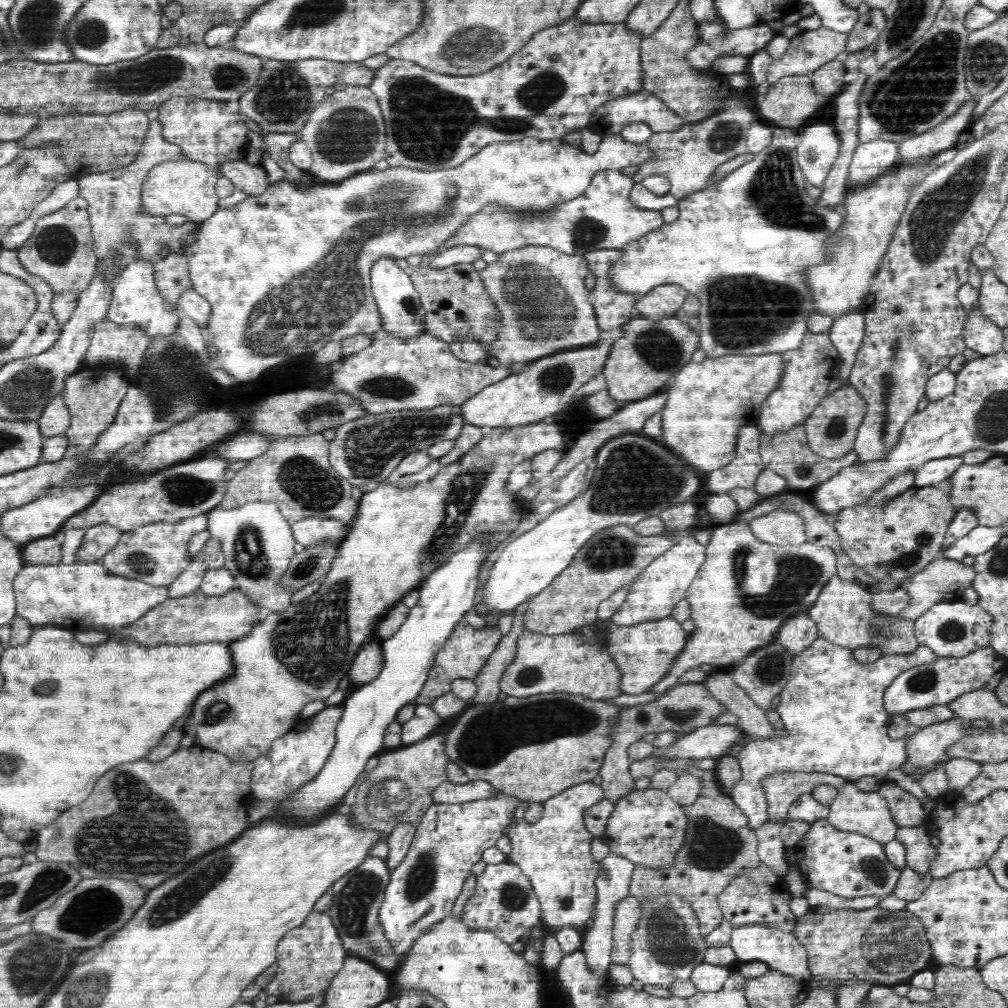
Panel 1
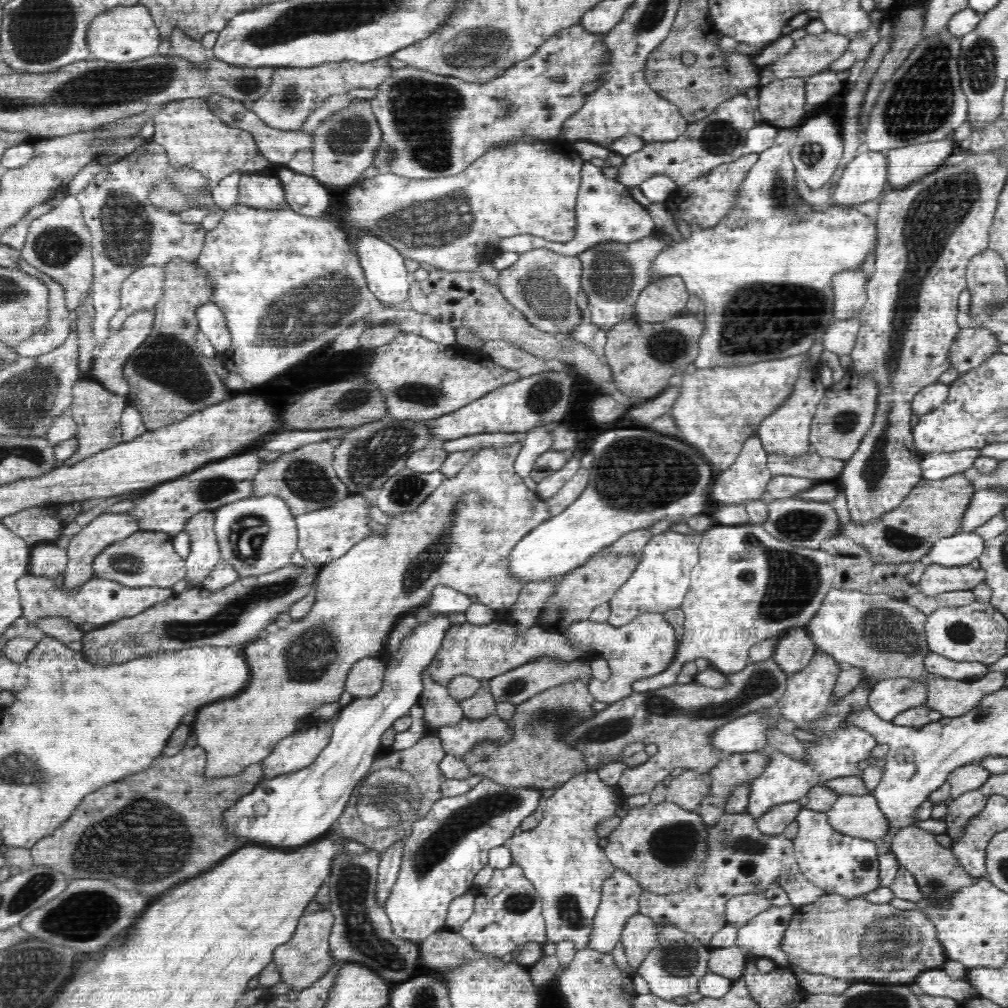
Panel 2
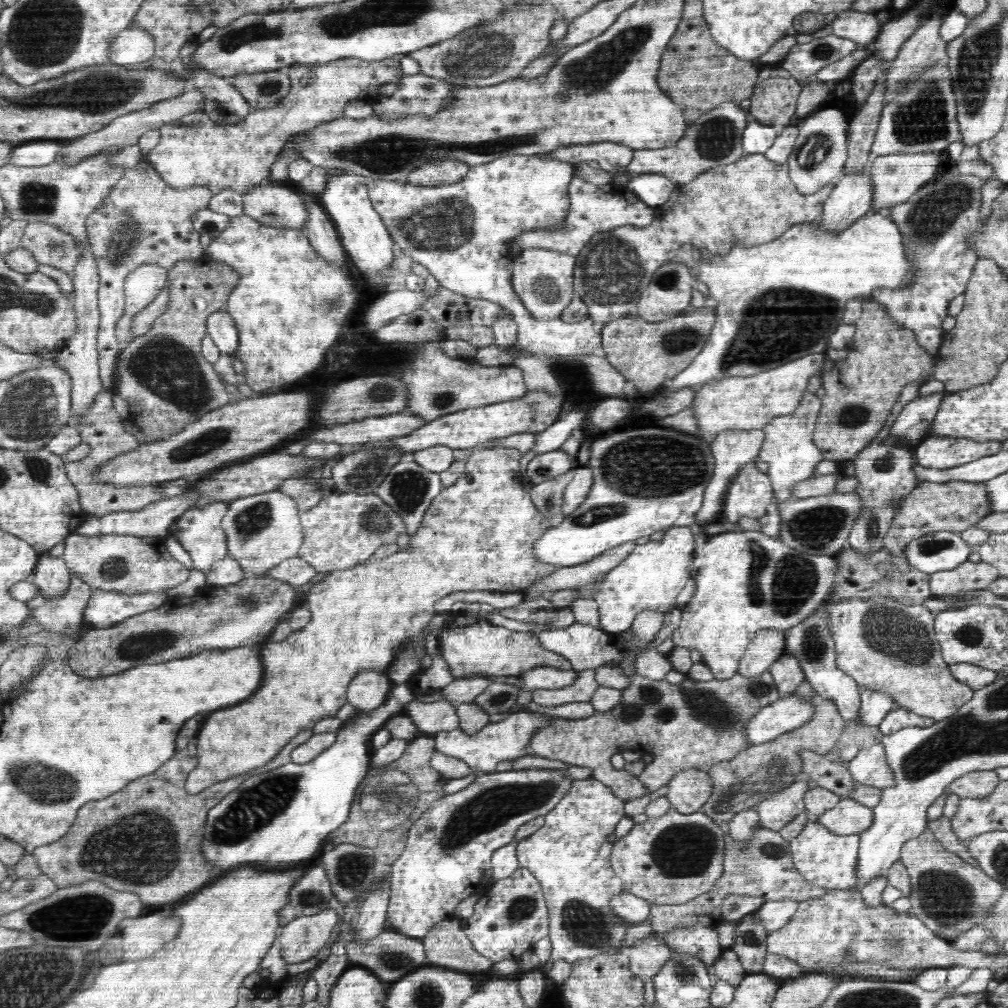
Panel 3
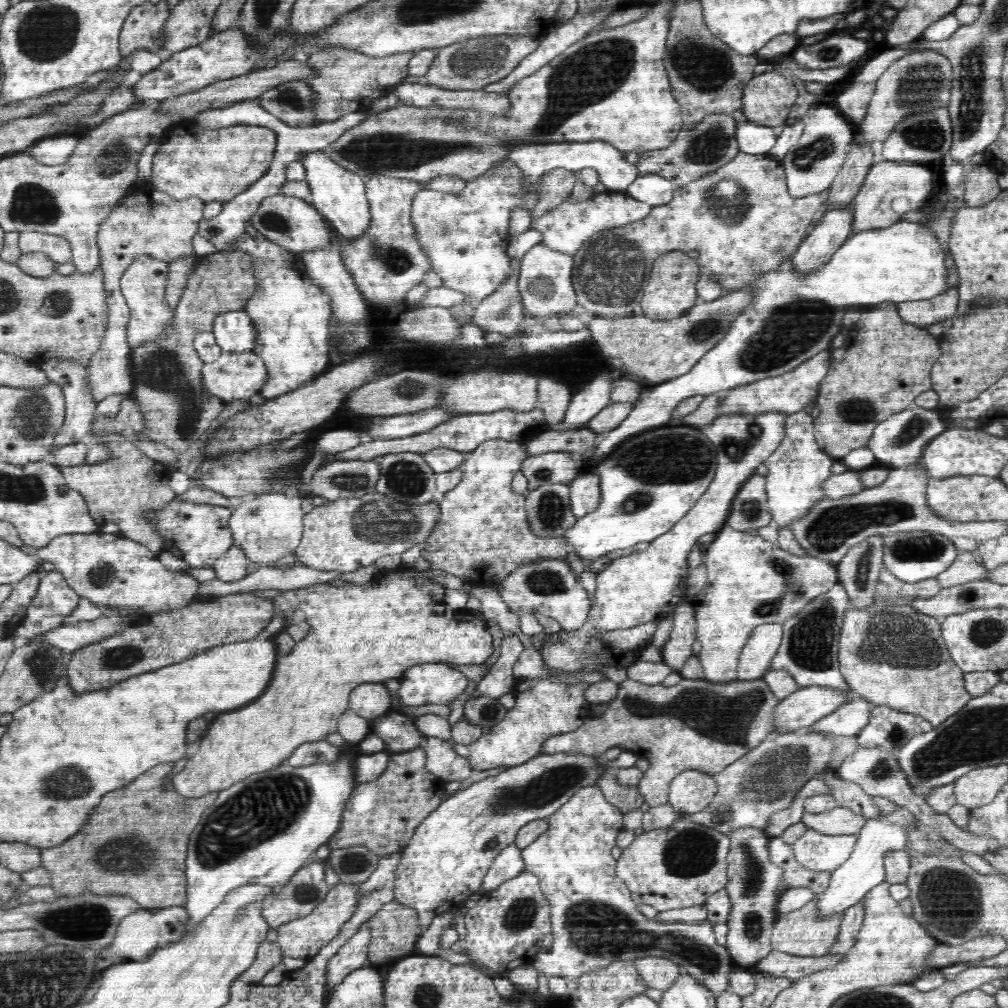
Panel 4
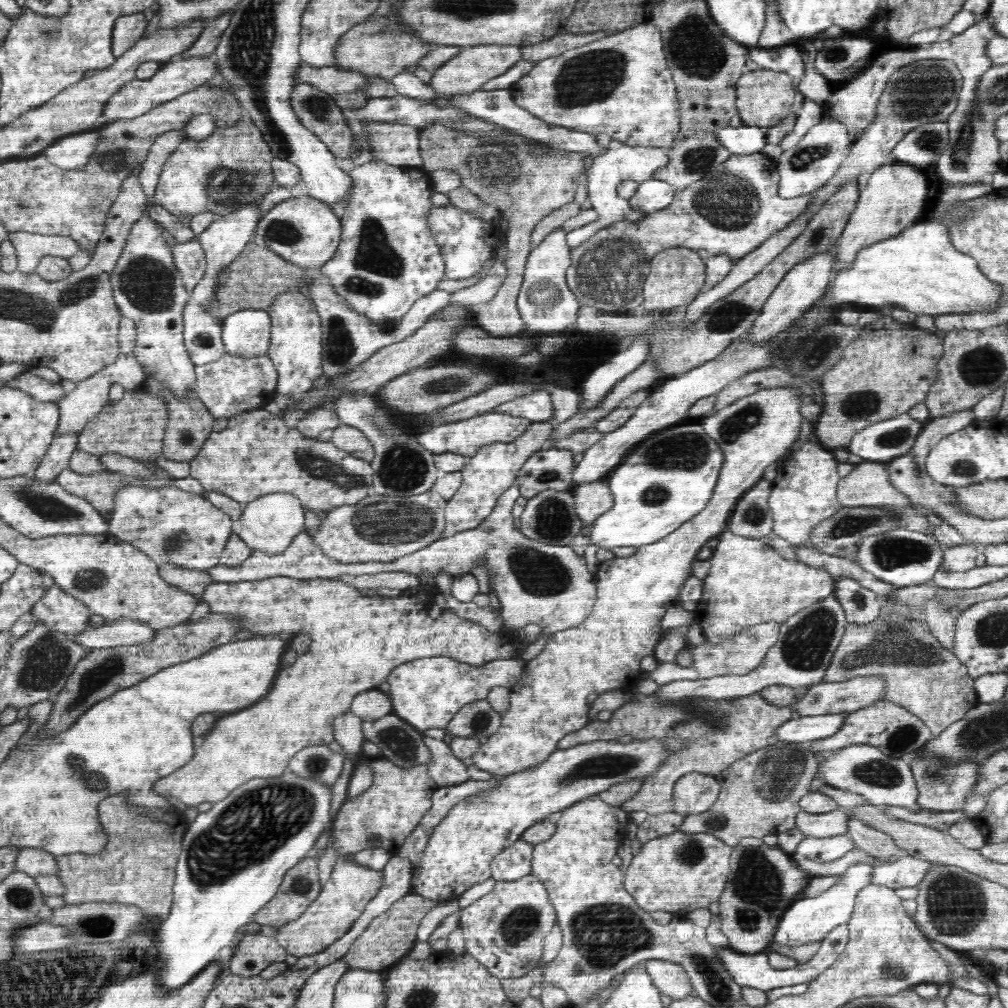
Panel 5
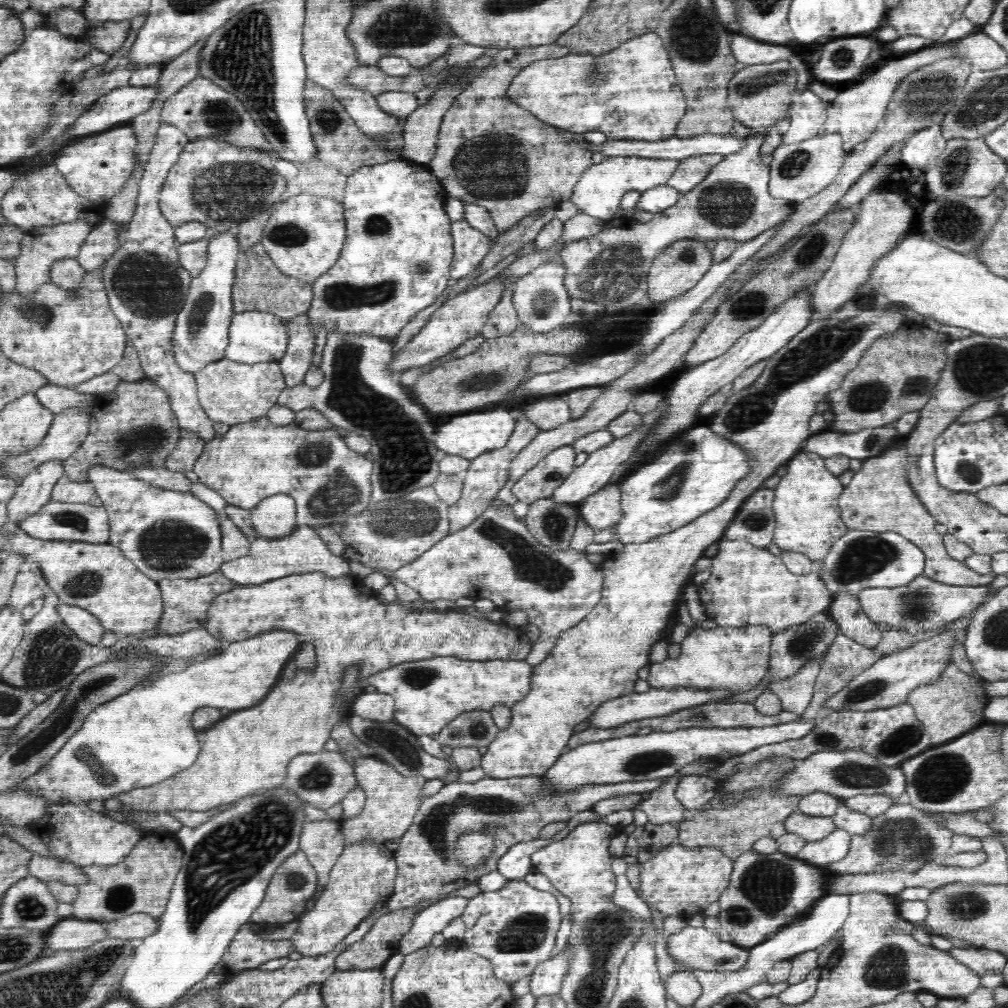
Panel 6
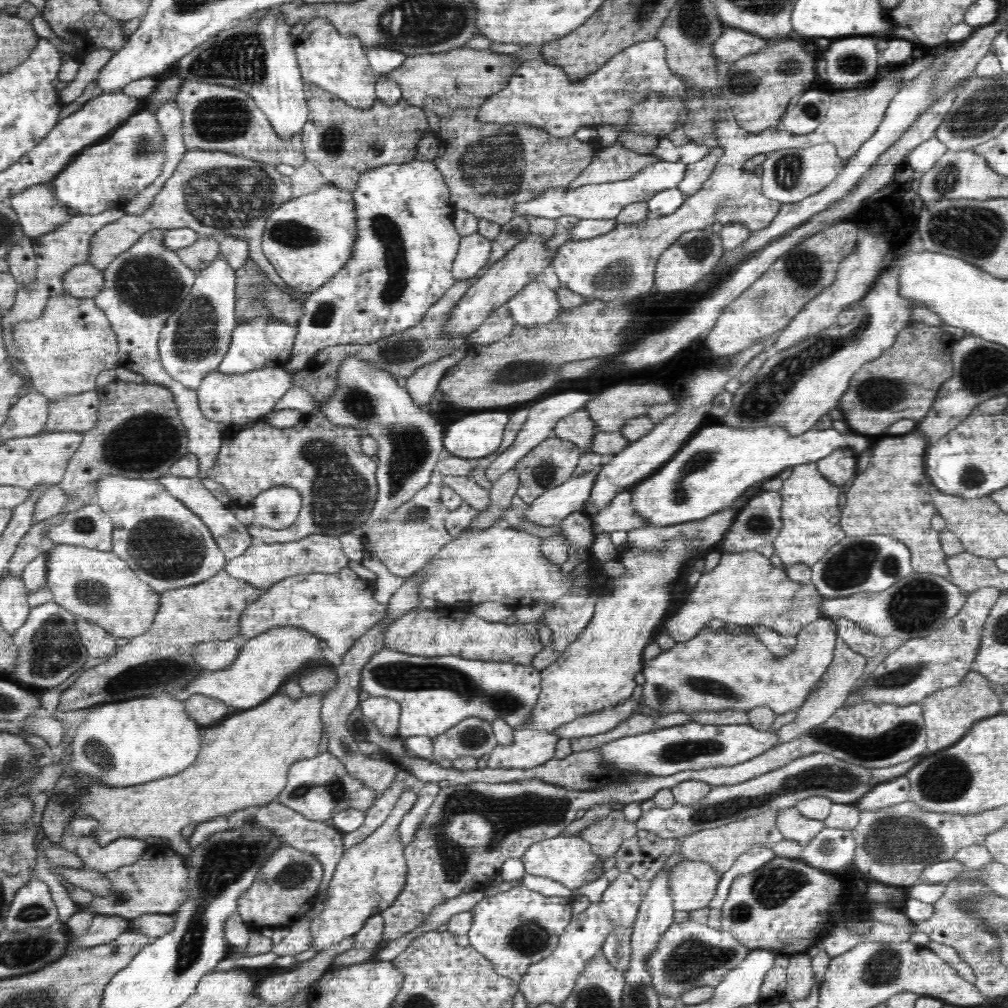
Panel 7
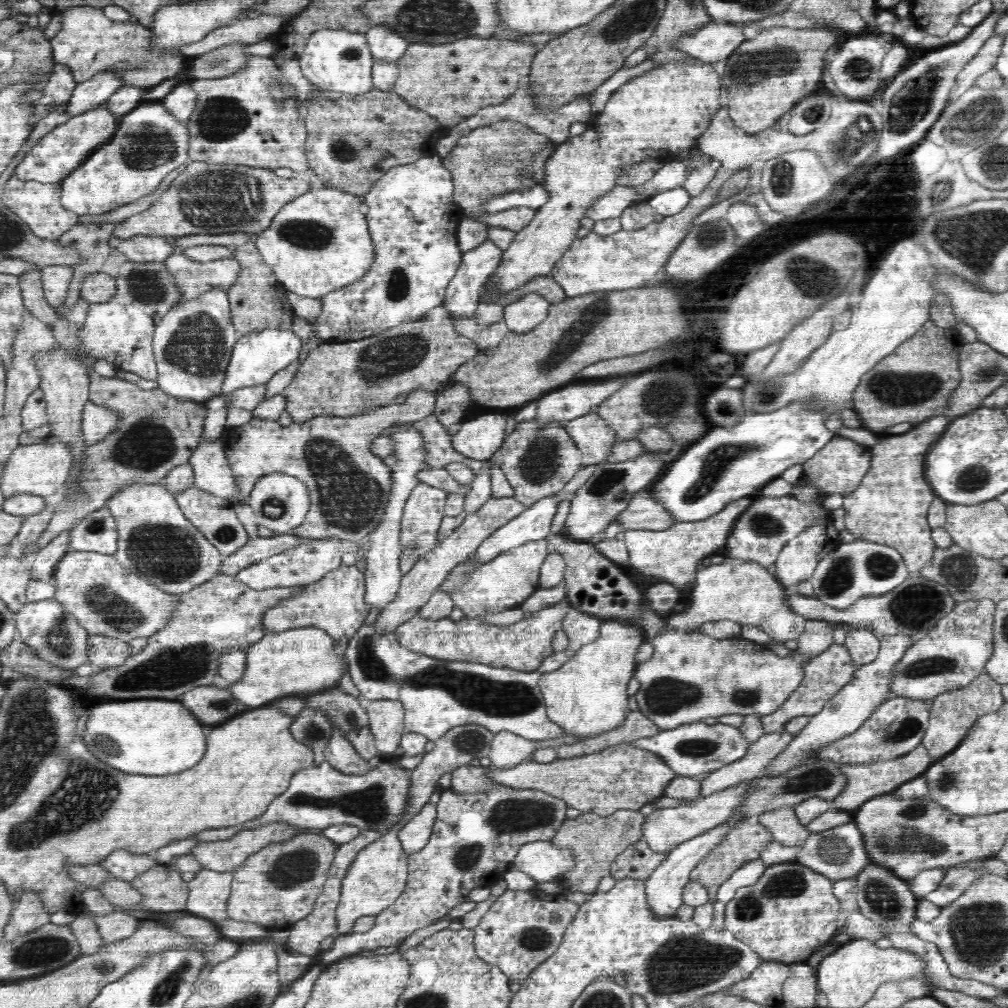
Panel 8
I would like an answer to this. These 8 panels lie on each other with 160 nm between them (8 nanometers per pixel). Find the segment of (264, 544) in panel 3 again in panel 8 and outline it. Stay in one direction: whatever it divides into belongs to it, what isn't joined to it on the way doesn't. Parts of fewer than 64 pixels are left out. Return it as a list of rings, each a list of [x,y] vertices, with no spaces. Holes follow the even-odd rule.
[[[280,472],[261,476],[250,491],[247,501],[254,512],[254,522],[280,535],[288,533],[292,535],[292,530],[306,520],[306,514],[310,510],[308,487],[300,479]]]

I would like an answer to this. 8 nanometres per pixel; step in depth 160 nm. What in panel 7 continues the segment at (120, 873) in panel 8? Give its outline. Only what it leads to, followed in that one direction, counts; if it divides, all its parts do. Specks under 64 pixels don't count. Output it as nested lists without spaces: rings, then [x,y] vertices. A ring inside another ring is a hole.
[[[71,818],[65,829],[64,836],[60,842],[60,846],[76,853],[86,868],[100,871],[101,873],[112,872],[122,868],[122,866],[130,866],[134,862],[140,860],[140,856],[147,850],[151,842],[144,839],[136,839],[135,837],[121,837],[116,841],[106,844],[106,846],[98,846],[96,837],[94,837],[94,830],[96,830],[97,820],[95,818]]]

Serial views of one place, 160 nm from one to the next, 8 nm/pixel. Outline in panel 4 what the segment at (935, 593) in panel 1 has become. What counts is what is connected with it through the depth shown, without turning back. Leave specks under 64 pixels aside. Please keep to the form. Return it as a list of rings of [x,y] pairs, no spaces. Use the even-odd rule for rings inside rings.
[[[972,551],[959,552],[952,565],[935,578],[942,588],[961,585],[970,581],[985,579],[988,571],[983,564],[978,564],[972,555]]]

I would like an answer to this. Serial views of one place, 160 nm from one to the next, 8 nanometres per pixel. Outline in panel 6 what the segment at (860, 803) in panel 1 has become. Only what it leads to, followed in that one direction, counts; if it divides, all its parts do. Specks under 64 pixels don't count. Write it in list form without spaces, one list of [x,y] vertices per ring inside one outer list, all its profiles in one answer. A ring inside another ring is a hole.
[[[799,811],[786,818],[785,828],[787,833],[800,836],[807,842],[826,838],[836,830],[832,817],[812,817]]]

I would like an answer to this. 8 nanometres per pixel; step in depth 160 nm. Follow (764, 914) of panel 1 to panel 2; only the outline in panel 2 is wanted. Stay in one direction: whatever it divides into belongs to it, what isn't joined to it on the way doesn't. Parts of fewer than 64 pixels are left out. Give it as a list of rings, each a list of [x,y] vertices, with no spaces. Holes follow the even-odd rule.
[[[738,894],[734,896],[726,906],[726,918],[728,923],[745,925],[751,918],[758,916],[760,912],[772,908],[772,903],[763,894]]]

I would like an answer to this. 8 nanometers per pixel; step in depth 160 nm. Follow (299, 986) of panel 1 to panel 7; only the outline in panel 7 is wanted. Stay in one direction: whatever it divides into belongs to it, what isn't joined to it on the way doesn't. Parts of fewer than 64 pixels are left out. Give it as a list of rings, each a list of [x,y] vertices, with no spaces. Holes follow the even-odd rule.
[[[412,787],[400,796],[391,814],[373,834],[360,844],[343,852],[338,861],[333,879],[327,889],[324,911],[312,919],[312,947],[322,951],[332,948],[338,942],[353,937],[374,915],[380,916],[396,901],[396,897],[406,886],[408,865],[404,857],[399,826],[402,818],[416,805],[420,787]]]

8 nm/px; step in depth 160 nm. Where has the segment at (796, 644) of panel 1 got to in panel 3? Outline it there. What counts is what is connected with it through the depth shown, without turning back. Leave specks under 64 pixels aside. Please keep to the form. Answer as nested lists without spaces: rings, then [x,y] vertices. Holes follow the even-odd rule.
[[[783,653],[768,670],[773,676],[781,697],[794,693],[794,690],[805,680],[801,664],[793,657]]]

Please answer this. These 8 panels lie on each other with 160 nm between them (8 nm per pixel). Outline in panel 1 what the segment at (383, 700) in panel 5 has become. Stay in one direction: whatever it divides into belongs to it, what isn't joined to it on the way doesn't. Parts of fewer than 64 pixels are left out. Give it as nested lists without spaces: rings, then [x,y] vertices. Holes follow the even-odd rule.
[[[375,639],[366,642],[358,650],[358,654],[356,654],[356,658],[354,658],[354,662],[352,662],[348,672],[348,678],[355,687],[372,682],[380,674],[384,664],[383,649],[380,641]]]

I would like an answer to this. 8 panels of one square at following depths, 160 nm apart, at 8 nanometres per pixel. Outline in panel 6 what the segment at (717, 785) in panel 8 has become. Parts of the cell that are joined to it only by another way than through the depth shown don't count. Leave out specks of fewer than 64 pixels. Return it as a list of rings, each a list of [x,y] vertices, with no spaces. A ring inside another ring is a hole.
[[[838,633],[832,644],[827,648],[826,654],[823,656],[822,668],[820,668],[819,675],[815,680],[815,689],[813,692],[812,700],[808,708],[799,715],[799,720],[820,720],[828,712],[824,708],[824,702],[834,696],[836,692],[840,692],[844,686],[848,686],[858,674],[862,674],[864,669],[870,668],[880,656],[874,652],[874,648],[868,648],[863,644],[854,642],[845,634]]]

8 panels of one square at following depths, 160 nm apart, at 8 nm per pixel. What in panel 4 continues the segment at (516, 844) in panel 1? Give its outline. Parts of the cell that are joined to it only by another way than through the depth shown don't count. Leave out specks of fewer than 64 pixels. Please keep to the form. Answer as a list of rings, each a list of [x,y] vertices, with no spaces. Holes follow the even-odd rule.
[[[595,785],[580,790],[567,804],[564,804],[555,814],[552,814],[549,818],[549,828],[547,832],[544,832],[542,837],[539,837],[535,842],[532,842],[531,846],[522,849],[522,858],[524,859],[525,870],[535,874],[540,881],[541,891],[544,893],[545,898],[551,907],[551,934],[553,936],[553,945],[548,951],[539,951],[534,958],[532,965],[536,970],[542,972],[546,976],[559,976],[560,978],[569,979],[571,986],[577,984],[578,978],[586,972],[594,972],[594,970],[600,970],[600,968],[606,968],[614,962],[620,961],[634,961],[636,958],[646,958],[646,956],[658,956],[660,958],[667,958],[674,964],[678,965],[680,971],[685,971],[691,974],[702,986],[705,986],[708,990],[711,990],[717,996],[724,990],[730,990],[730,972],[734,966],[734,960],[729,955],[728,949],[721,944],[718,944],[713,933],[713,924],[704,920],[704,922],[667,922],[662,923],[656,921],[656,919],[649,919],[644,916],[640,911],[638,905],[636,905],[631,898],[630,889],[617,877],[616,874],[616,860],[612,857],[612,849],[616,846],[616,840],[618,840],[618,834],[623,829],[623,818],[625,814],[622,813],[616,806],[610,805],[601,789]]]

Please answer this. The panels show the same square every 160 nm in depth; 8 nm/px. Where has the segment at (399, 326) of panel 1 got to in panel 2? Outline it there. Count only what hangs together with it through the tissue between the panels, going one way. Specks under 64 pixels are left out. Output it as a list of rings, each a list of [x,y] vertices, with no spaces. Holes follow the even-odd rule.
[[[362,233],[355,238],[356,250],[359,256],[359,264],[363,268],[366,287],[373,292],[380,303],[386,307],[408,307],[411,274],[406,271],[404,257],[374,233]]]

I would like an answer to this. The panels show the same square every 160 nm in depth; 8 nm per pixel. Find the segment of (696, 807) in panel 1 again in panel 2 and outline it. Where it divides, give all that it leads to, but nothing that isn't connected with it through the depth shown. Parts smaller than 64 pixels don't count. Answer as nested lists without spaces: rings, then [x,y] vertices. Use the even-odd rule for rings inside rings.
[[[706,802],[700,804],[696,810],[701,815],[704,825],[708,830],[708,847],[710,854],[708,854],[708,860],[704,864],[704,872],[698,874],[696,880],[692,880],[688,884],[686,890],[682,892],[676,892],[676,894],[654,894],[647,890],[642,890],[640,894],[640,913],[648,918],[651,918],[657,923],[657,926],[675,926],[688,934],[691,934],[694,938],[702,944],[708,947],[710,940],[720,928],[727,923],[726,918],[726,906],[727,903],[734,899],[734,896],[738,894],[763,894],[772,885],[779,886],[788,894],[790,899],[790,905],[794,908],[813,904],[816,900],[819,900],[826,892],[821,888],[818,888],[813,882],[810,882],[800,872],[799,866],[795,859],[794,841],[787,840],[780,836],[769,836],[763,834],[757,828],[757,822],[750,814],[738,814],[736,816],[726,813],[726,810],[712,807]]]

